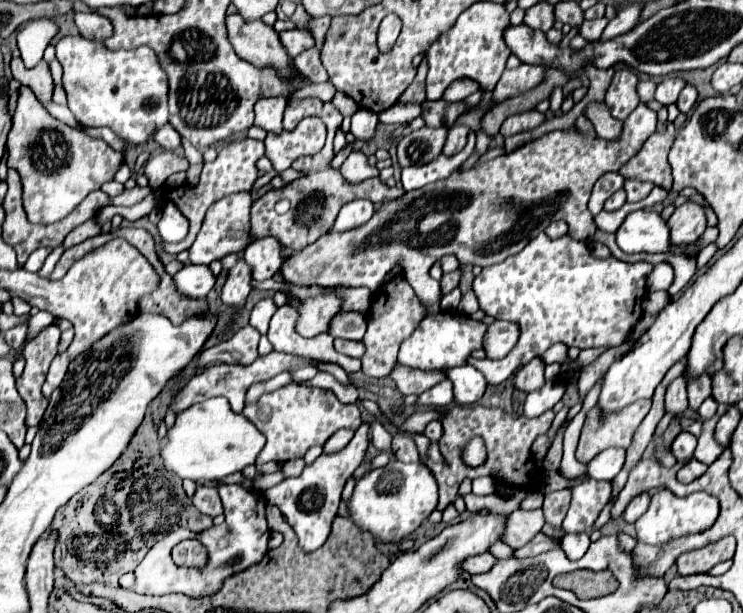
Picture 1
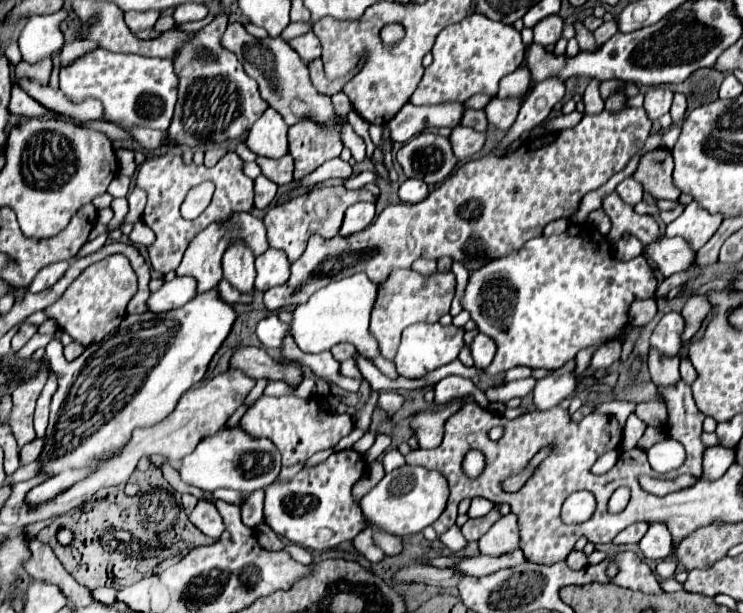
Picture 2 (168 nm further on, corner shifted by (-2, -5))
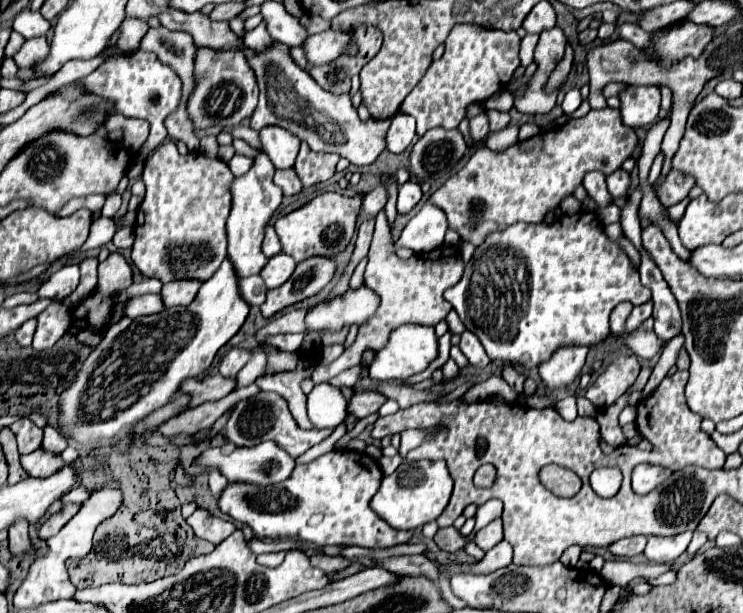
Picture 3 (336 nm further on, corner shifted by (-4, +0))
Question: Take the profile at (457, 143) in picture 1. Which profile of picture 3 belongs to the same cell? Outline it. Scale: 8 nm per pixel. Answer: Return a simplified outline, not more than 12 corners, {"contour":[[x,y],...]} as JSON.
{"contour":[[484,112],[470,120],[470,138],[476,144],[488,136]]}

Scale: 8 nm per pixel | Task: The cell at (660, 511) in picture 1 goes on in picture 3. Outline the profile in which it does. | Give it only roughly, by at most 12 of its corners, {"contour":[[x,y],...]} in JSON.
{"contour":[[692,532],[650,536],[644,556],[670,564],[686,552]]}

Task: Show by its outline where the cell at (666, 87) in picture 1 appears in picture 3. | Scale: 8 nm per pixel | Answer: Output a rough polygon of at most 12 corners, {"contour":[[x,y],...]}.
{"contour":[[630,86],[620,94],[622,122],[642,128],[660,112],[658,86]]}

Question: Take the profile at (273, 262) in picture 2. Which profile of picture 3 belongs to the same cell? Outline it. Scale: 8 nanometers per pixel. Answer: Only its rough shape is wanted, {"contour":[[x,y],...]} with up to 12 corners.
{"contour":[[292,256],[268,258],[260,276],[266,288],[282,286],[296,268]]}

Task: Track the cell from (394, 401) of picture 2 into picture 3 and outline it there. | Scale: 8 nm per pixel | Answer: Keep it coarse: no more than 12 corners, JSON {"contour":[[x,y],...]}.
{"contour":[[380,392],[354,394],[348,412],[366,418],[386,402]]}

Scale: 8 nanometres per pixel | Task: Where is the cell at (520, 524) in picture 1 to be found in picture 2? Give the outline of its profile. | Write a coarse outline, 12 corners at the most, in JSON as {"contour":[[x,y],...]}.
{"contour":[[500,517],[478,547],[482,555],[518,549],[516,517]]}

